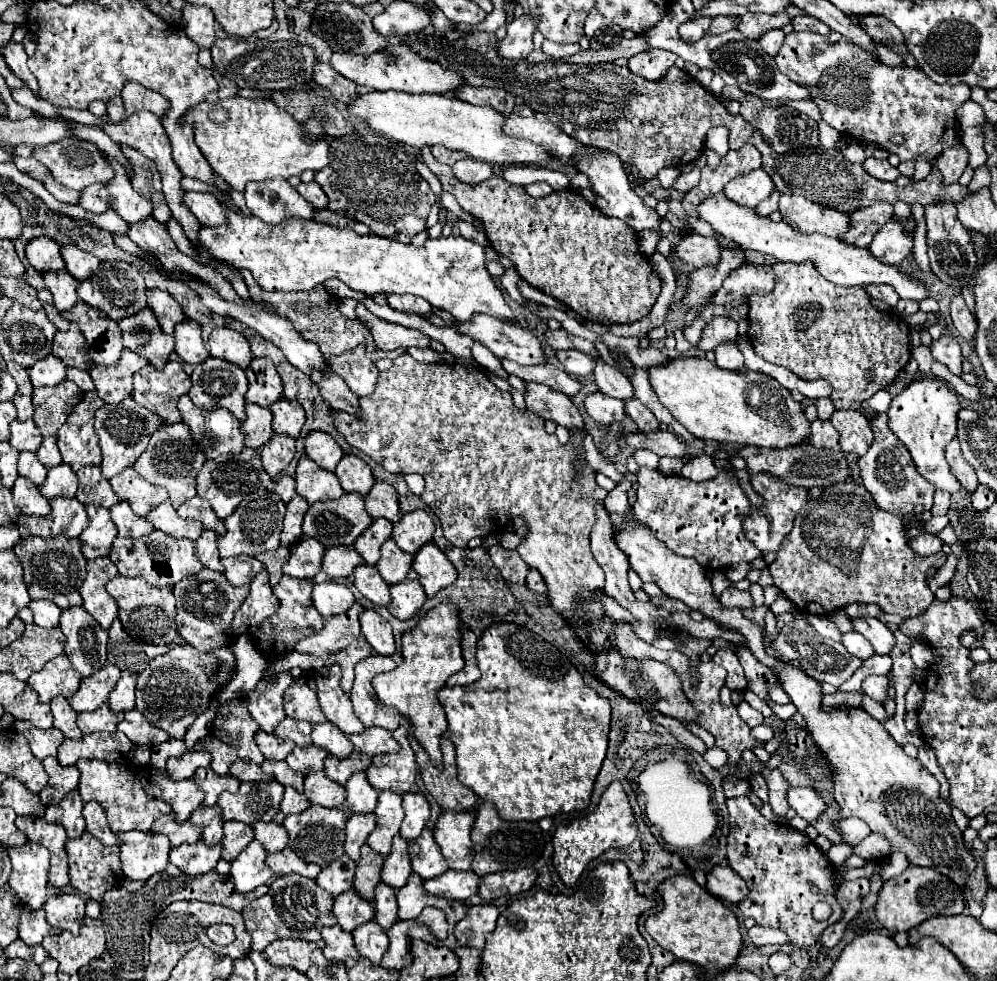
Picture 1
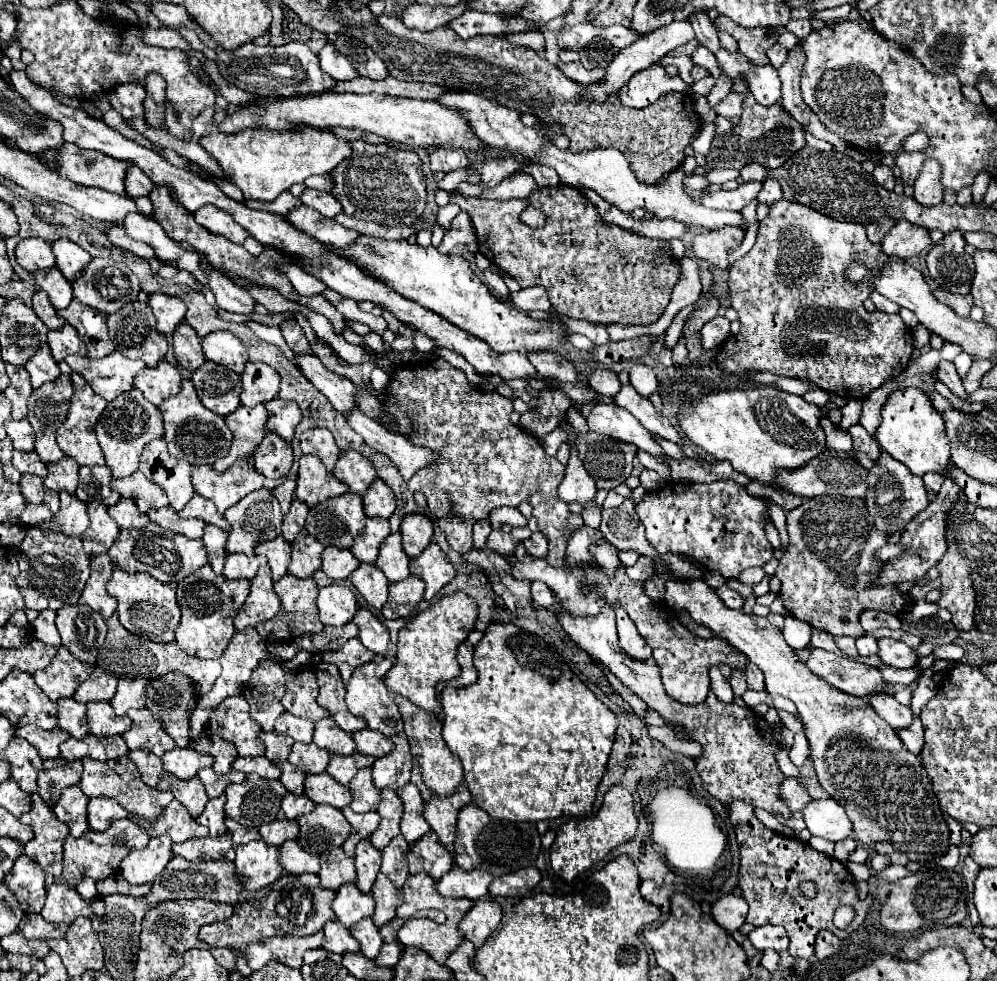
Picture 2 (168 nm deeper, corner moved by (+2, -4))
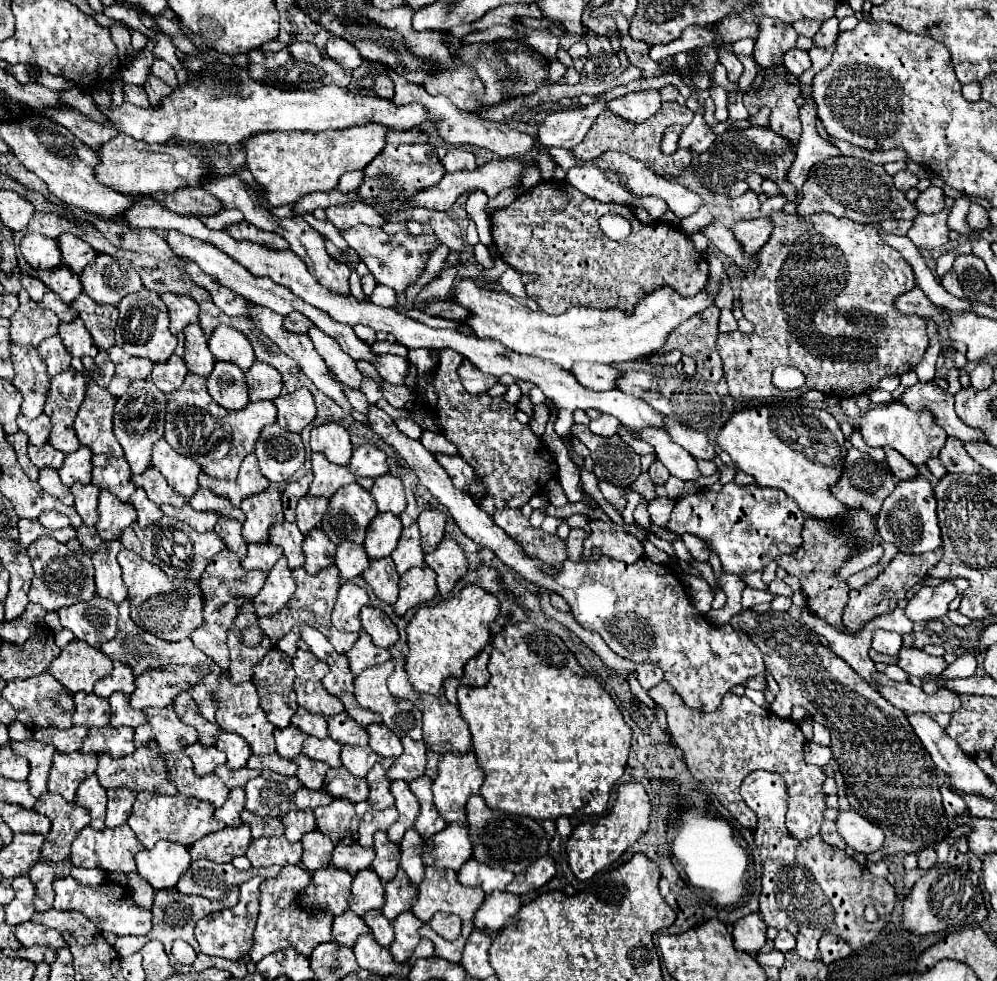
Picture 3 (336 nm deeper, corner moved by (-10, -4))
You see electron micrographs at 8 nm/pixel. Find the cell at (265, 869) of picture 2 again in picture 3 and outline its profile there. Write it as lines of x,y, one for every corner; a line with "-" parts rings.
260,837
254,839
246,851
252,867
270,867
270,865
298,865
302,857
300,843
288,843
286,837

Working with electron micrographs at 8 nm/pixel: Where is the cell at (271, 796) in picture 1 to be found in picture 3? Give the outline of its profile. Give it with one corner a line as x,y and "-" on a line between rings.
262,771
244,787
246,809
260,817
282,817
292,809
292,797
300,787
302,783
296,777

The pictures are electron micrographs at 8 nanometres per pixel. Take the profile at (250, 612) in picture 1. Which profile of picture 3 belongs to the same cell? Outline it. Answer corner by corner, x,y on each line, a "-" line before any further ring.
278,559
278,563
268,573
268,579
260,593
254,597
254,611
258,617
270,617
284,609
284,605
290,601
294,593
294,579
286,565
286,559

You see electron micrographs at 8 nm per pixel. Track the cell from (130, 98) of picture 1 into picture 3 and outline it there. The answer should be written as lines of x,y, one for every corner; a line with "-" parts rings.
124,85
124,101
142,109
150,109
148,95
144,93
142,87
136,87
136,85

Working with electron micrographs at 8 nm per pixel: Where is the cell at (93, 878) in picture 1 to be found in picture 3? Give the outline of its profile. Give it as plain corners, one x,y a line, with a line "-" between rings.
130,825
102,831
84,827
72,843
72,865
132,873
136,871
134,855
142,849
144,847
136,839

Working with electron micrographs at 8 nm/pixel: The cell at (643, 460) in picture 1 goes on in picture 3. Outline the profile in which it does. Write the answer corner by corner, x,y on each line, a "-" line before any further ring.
670,477
670,481
664,487
666,487
666,493
668,493
670,499
678,499
682,495
682,491
684,491
684,481
680,481
676,477

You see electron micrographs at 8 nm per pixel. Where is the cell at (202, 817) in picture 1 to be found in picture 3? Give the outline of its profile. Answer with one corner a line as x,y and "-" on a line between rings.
236,787
230,791
226,803
214,811
214,817
224,821
228,827
238,827
240,825
240,813
244,809
244,789

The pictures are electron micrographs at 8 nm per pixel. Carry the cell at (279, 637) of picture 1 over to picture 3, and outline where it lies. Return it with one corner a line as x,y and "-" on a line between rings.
330,565
328,569
322,569
316,575
308,575
304,569
296,569
296,571
292,571
292,577
296,579
296,591
294,591
292,599
288,601
288,605
272,617
258,619
262,631
272,639
272,643
276,643
292,627
298,627
298,625
310,625
310,627
330,627
332,625
330,623
330,613
334,609
336,595
338,595
338,589
340,589
338,569
334,565

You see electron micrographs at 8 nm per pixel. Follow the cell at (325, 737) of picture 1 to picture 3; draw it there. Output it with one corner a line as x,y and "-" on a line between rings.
338,713
338,715
328,717
328,733
334,741
340,741
340,745
356,745
356,747
368,745
366,729
360,727
346,713

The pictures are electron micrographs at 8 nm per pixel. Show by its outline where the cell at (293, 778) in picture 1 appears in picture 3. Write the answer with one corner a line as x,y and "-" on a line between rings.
296,755
292,761
296,761
296,765
298,765
296,777
302,781
304,787
308,787
308,789
322,789
324,775
330,769
326,763
312,761
312,759
304,757
304,755

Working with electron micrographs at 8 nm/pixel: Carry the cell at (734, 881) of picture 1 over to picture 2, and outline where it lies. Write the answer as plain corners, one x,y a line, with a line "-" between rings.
738,891
720,897
712,907
714,921
722,929
726,929
730,935
744,925
746,913
748,913
748,903
744,901
744,897

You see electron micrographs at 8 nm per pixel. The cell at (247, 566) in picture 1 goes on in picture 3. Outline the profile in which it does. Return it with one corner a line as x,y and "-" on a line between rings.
266,543
266,545
248,545
248,555
242,561
242,567
252,571
252,569
260,569
260,571
270,571
272,565
283,556
280,547

